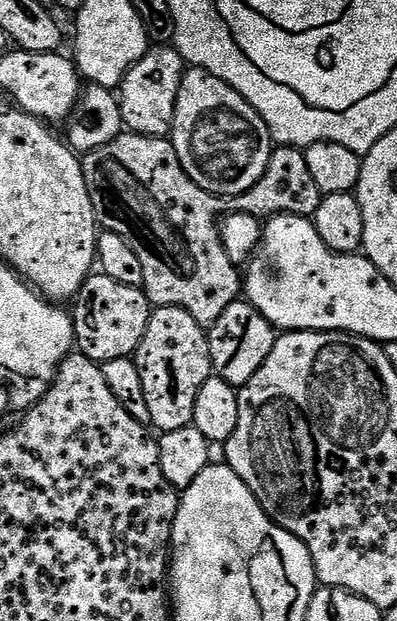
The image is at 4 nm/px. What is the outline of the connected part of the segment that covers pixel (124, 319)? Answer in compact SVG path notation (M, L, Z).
M102 273L88 276L75 297L74 306L76 308L71 308L70 314L76 334L75 346L79 354L97 365L135 356L146 333L148 318L153 313L148 296L140 287L122 285L122 281L114 281L114 277L106 277Z

